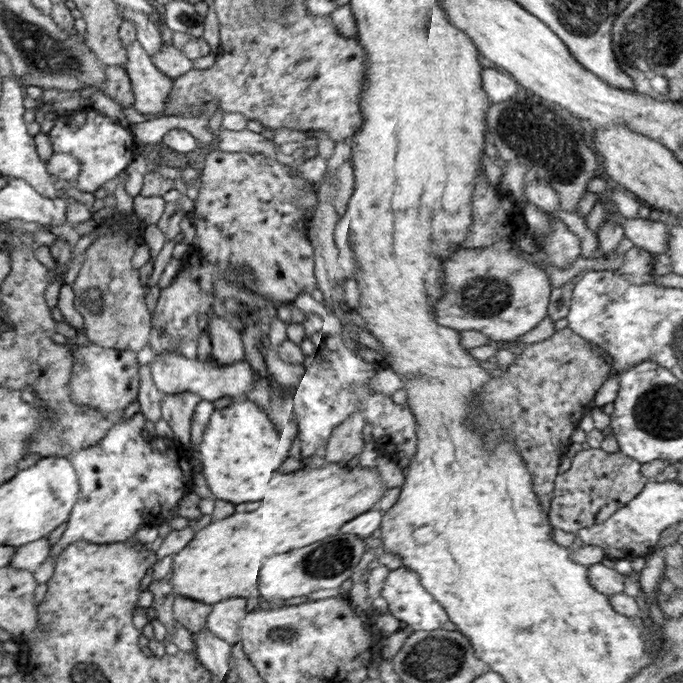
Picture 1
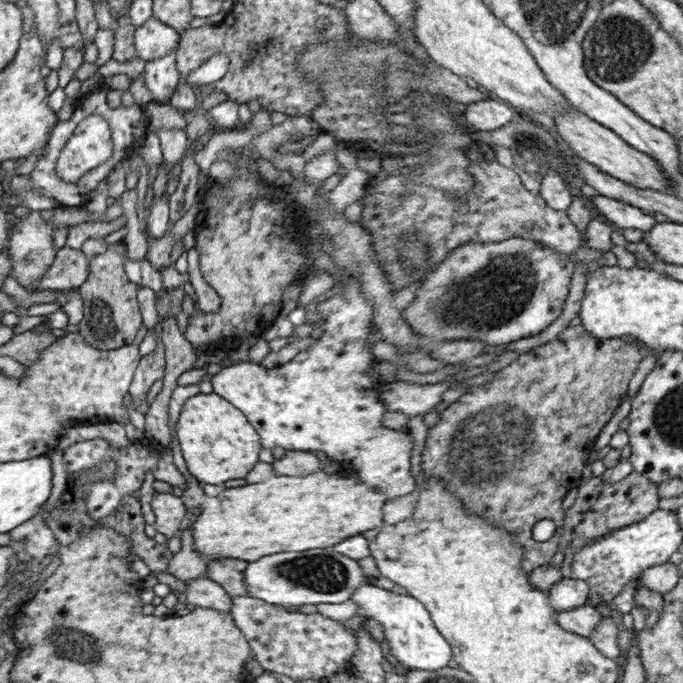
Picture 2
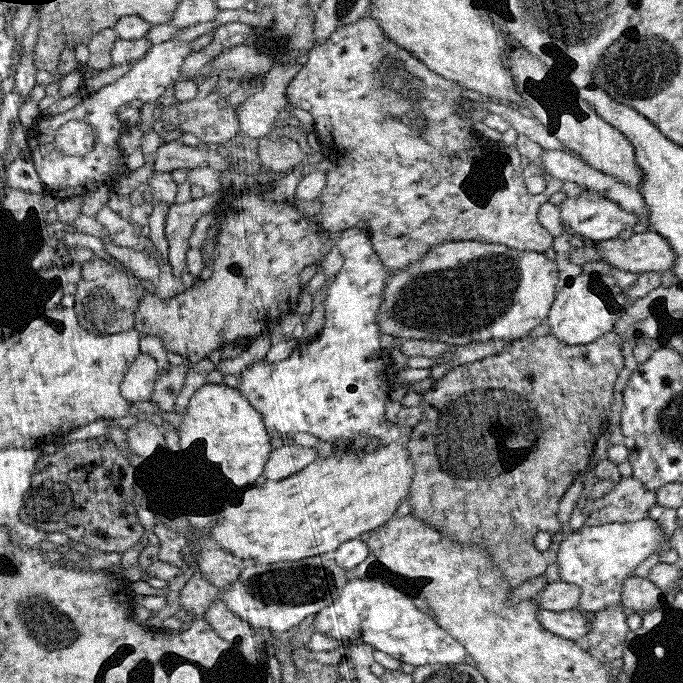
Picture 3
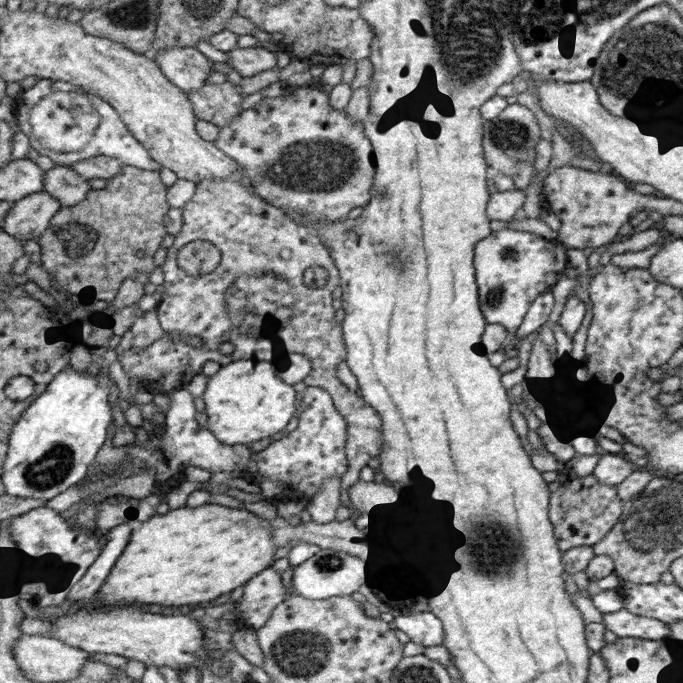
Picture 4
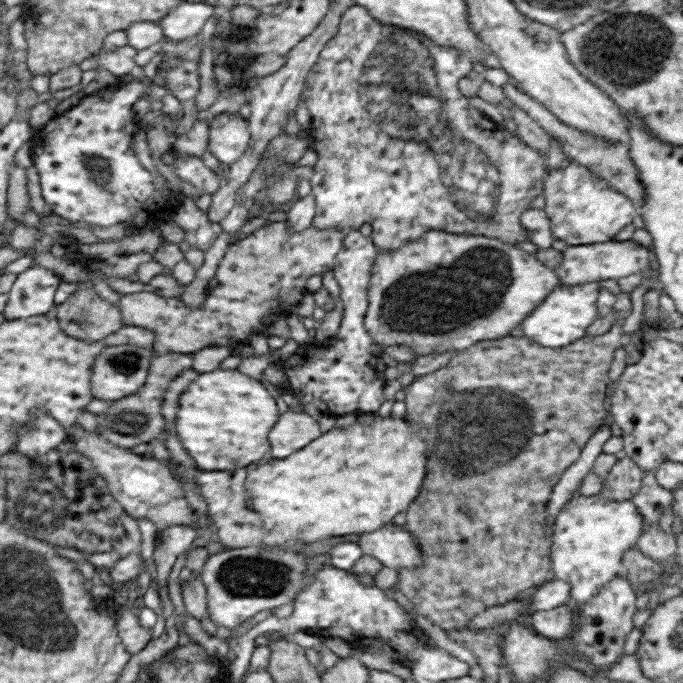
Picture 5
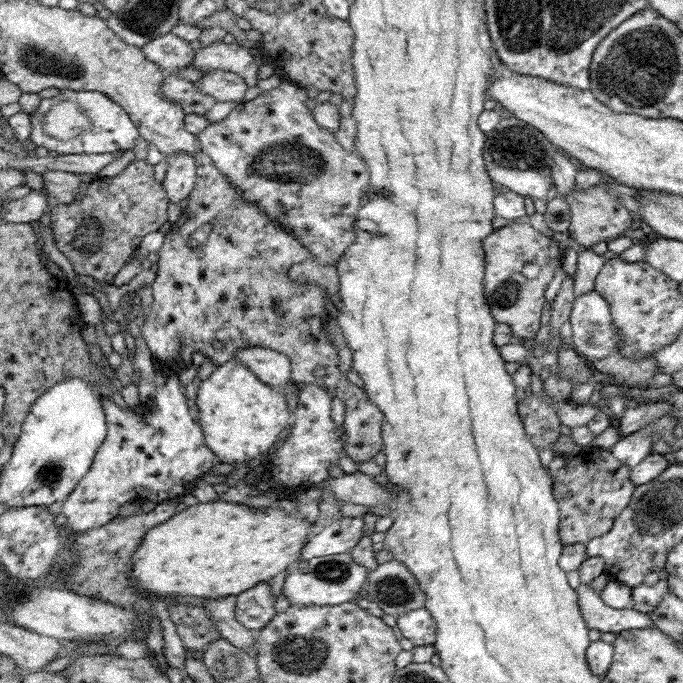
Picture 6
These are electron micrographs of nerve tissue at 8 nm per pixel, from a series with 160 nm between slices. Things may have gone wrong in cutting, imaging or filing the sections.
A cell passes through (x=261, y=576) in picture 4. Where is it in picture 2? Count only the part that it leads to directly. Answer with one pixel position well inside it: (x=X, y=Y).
(x=226, y=572)

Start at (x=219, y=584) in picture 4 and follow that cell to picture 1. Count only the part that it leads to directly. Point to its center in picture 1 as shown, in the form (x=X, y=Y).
(x=231, y=556)

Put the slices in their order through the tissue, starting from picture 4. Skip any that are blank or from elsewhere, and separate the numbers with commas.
4, 6, 1, 2, 3, 5

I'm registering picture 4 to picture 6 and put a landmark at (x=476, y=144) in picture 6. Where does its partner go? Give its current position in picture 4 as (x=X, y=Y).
(x=478, y=136)

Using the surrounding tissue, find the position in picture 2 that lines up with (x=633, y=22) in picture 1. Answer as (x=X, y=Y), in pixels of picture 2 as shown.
(x=605, y=38)

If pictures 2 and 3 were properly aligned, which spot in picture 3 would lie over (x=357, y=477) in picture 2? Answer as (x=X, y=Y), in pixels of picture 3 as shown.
(x=359, y=469)

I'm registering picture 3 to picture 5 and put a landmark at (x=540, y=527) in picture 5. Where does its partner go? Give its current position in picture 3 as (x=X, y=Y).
(x=541, y=531)

